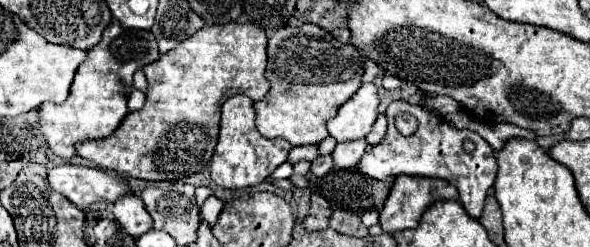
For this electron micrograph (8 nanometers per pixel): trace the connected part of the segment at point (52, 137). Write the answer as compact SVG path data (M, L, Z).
M113 20L111 26L107 26L103 32L101 42L87 52L85 62L77 68L69 98L63 104L41 106L41 132L47 138L49 148L61 158L73 158L75 144L79 140L99 140L115 132L129 114L127 96L133 74L157 60L157 40L149 30L127 30L121 28L117 20Z

